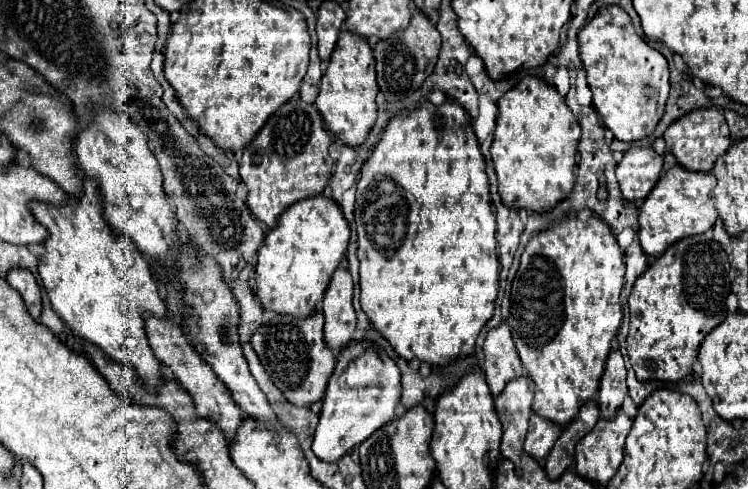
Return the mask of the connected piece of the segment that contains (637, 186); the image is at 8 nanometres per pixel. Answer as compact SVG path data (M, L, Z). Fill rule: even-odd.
M632 147L616 167L622 195L628 201L644 199L662 173L664 159L652 147Z

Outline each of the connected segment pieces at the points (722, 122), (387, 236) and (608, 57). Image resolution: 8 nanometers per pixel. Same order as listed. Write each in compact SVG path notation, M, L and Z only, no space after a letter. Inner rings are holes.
M708 107L708 109L696 109L680 119L676 119L664 133L664 139L666 139L666 151L670 151L676 159L678 159L678 165L690 169L690 171L712 171L716 159L730 147L732 139L730 139L730 133L728 133L728 125L726 125L726 119L722 115L720 109L716 107Z
M446 99L440 105L434 105L426 101L422 107L396 115L388 121L380 143L372 149L368 161L362 165L358 185L356 185L356 231L358 231L358 259L360 259L360 305L362 311L368 315L368 319L374 323L374 327L390 341L390 345L396 349L396 353L404 359L420 359L430 365L446 365L458 355L470 355L476 347L476 337L482 329L482 325L492 317L494 313L494 299L498 295L498 273L500 263L494 255L496 249L496 219L494 211L490 209L490 183L486 177L486 165L484 157L480 153L480 143L476 139L476 133L472 129L472 123L462 107L454 103L454 99Z
M620 5L598 9L592 21L578 31L580 59L588 73L592 89L592 105L602 117L604 125L620 141L636 141L648 137L662 113L668 99L668 61L662 53L648 47L632 27L630 15Z

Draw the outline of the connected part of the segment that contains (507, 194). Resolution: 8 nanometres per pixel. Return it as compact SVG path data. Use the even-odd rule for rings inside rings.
M524 77L514 89L510 89L498 101L498 121L494 131L494 143L490 147L496 177L498 193L502 201L512 209L528 209L534 213L548 211L556 201L564 199L574 187L574 165L576 165L576 145L580 139L580 125L566 105L564 97L556 91L554 85L542 77Z

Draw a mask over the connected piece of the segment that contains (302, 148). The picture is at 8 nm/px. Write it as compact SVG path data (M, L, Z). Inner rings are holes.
M294 95L288 103L284 103L258 135L250 141L250 145L242 151L240 177L248 187L248 207L256 219L264 225L274 227L278 215L292 203L318 195L326 187L334 161L330 157L330 135L324 127L322 115L312 103Z

